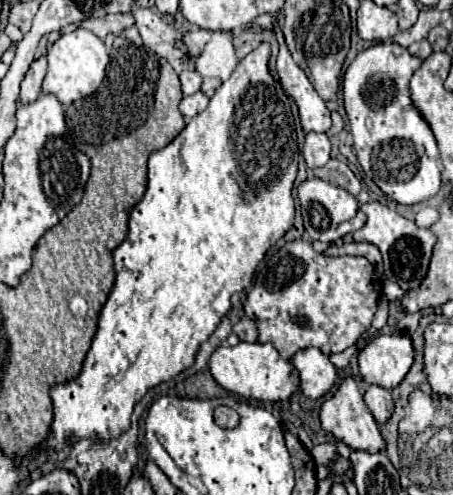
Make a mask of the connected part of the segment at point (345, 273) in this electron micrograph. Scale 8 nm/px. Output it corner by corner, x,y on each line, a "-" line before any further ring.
296,239
278,249
260,269
256,283
244,301
244,311
258,325
258,341
272,343
282,359
292,359
296,351
306,347
318,347
322,353
330,355
356,345
358,339
370,329
380,289
382,287
376,269
366,257
328,257
324,253
316,253
312,243

